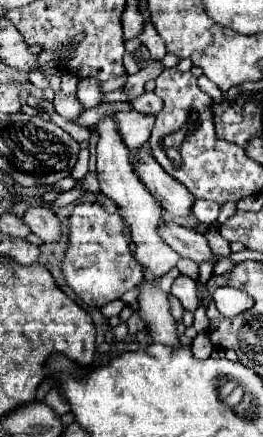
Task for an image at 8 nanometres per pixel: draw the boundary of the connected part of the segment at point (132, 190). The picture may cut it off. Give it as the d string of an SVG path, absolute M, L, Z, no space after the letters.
M104 117L98 125L96 131L100 135L98 147L96 147L96 167L98 167L98 181L100 181L100 191L112 199L116 205L122 207L122 221L124 229L128 231L128 239L132 239L132 251L136 251L136 259L148 267L146 281L152 277L158 277L170 269L176 267L180 255L172 251L158 235L156 235L156 225L160 219L160 205L156 199L148 193L148 189L140 183L136 177L132 165L130 165L130 149L122 143L114 123L110 117Z

